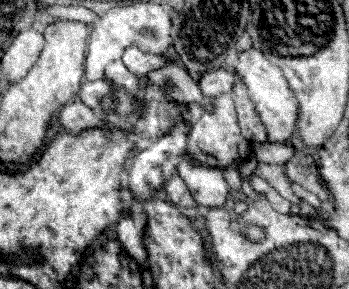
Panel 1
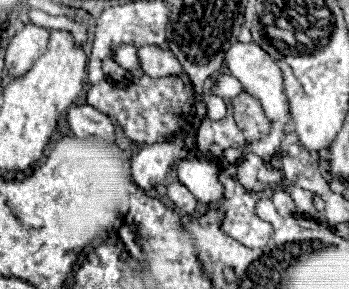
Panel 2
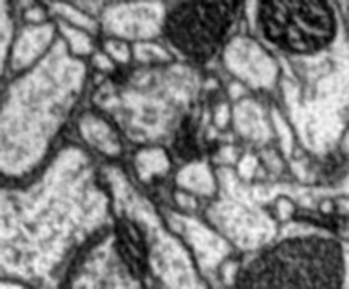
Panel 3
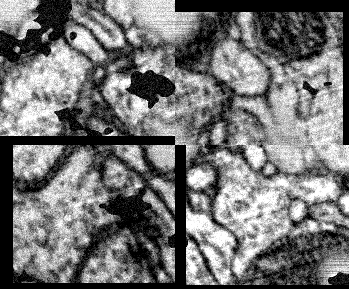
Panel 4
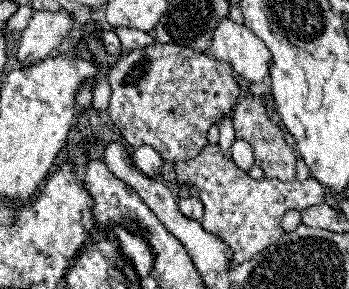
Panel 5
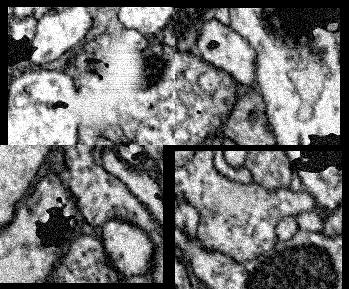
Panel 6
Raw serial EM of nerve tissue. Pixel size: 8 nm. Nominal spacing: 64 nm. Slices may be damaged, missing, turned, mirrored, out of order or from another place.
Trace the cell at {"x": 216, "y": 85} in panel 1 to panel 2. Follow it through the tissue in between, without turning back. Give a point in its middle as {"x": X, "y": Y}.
{"x": 228, "y": 87}

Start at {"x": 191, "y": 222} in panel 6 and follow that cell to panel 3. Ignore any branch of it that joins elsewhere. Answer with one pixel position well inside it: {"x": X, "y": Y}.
{"x": 187, "y": 203}

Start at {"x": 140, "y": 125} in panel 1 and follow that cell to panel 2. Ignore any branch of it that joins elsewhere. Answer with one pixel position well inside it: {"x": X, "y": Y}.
{"x": 151, "y": 111}

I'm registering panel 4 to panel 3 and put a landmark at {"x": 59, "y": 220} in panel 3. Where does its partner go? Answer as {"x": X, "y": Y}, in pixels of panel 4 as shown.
{"x": 72, "y": 214}

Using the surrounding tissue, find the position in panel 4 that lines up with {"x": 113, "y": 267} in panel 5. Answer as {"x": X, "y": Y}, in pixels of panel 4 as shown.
{"x": 126, "y": 261}

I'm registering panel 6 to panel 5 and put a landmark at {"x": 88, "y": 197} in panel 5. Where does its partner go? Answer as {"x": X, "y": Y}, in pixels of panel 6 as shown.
{"x": 76, "y": 190}

